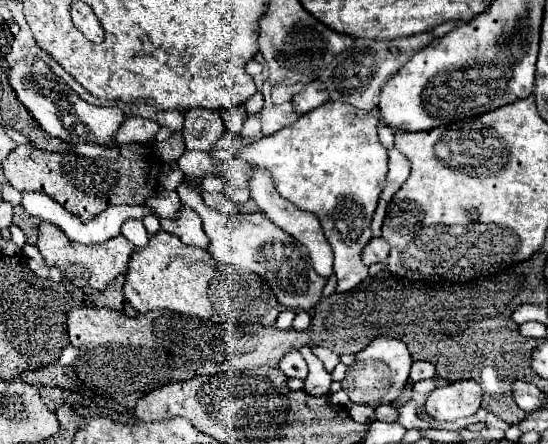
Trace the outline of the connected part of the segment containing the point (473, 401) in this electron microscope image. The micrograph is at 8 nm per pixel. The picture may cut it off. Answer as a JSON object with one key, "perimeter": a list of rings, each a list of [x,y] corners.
{"perimeter":[[[458,380],[436,388],[426,400],[426,412],[438,420],[458,420],[476,414],[482,402],[482,388],[474,380]]]}

